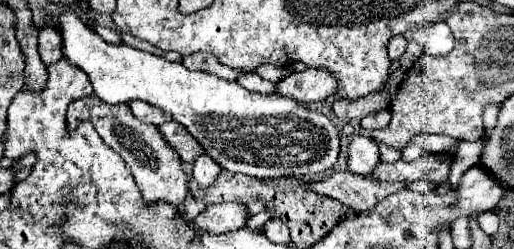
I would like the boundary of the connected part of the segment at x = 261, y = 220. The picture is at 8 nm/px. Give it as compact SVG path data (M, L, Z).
M262 210L260 214L250 216L250 218L248 218L248 222L246 222L246 228L248 228L248 230L252 230L252 232L260 232L260 230L262 230L262 226L270 220L268 216L270 216L270 214L268 214L266 210Z

